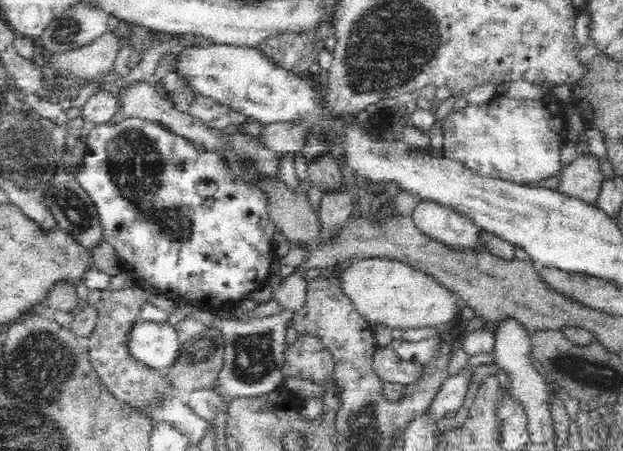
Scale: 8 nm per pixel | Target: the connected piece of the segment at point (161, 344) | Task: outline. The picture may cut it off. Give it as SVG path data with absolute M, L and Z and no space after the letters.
M138 318L126 332L126 347L130 357L150 369L168 368L178 354L181 341L167 321Z

